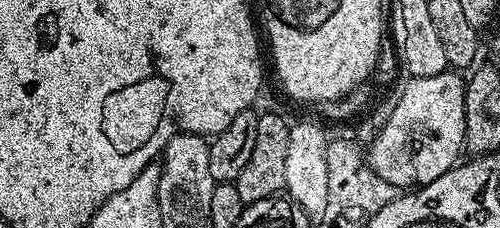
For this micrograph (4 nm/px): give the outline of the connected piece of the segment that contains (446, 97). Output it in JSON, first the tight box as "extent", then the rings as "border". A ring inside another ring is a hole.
{"extent":[368,72,466,187],"border":[[[457,72],[410,77],[398,93],[400,103],[388,123],[368,145],[368,164],[376,175],[399,187],[421,187],[440,179],[463,156],[464,91],[466,86]]]}

